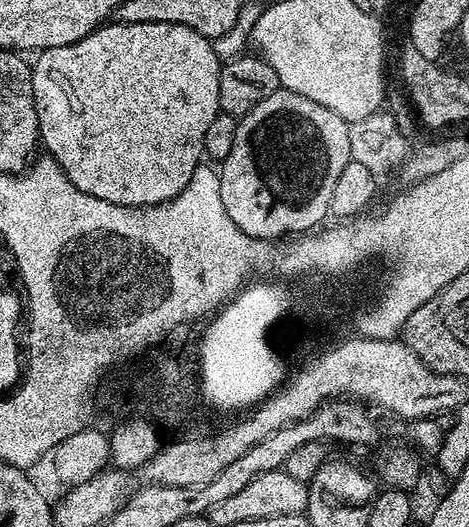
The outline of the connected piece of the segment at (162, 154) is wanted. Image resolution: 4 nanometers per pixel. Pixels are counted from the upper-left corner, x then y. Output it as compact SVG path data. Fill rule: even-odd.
M107 22L96 28L92 34L85 35L72 45L50 47L37 56L32 63L32 93L38 118L38 138L41 146L46 146L45 154L55 159L62 172L84 193L92 197L100 197L100 201L108 201L112 205L125 207L153 207L156 203L168 203L175 199L192 181L192 173L203 162L205 134L208 125L218 115L220 108L220 73L222 63L214 52L215 44L205 39L196 29L188 29L184 25L164 25L163 23L120 23Z

